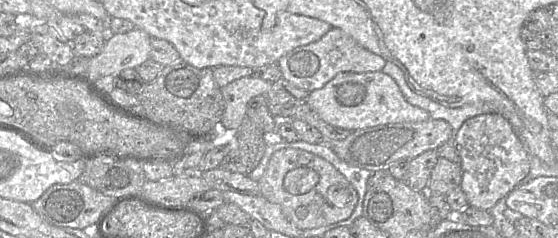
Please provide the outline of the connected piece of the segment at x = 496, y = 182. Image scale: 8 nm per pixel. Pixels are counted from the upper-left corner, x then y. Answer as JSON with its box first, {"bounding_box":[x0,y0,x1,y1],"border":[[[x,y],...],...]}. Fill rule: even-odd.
{"bounding_box":[454,114,530,211],"border":[[[481,114],[466,120],[454,139],[462,170],[460,188],[470,207],[490,211],[530,172],[530,155],[510,122],[501,114]]]}

